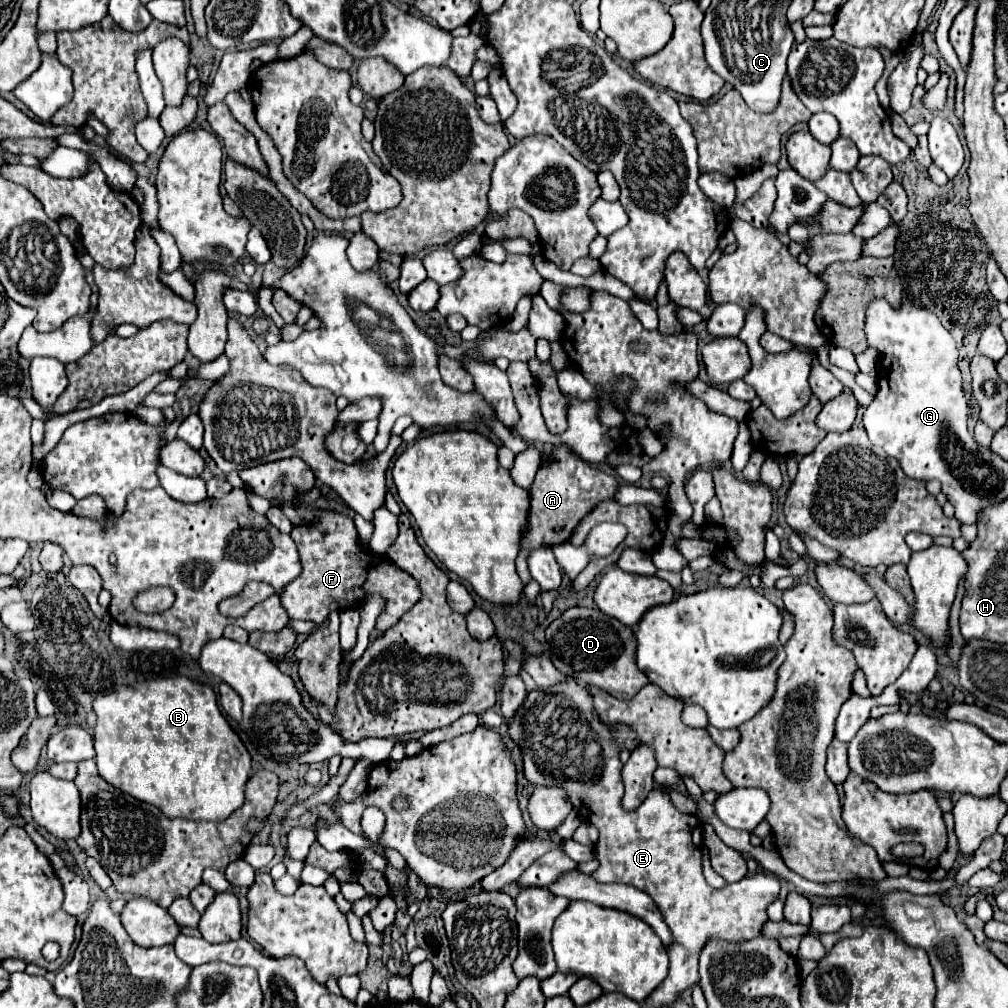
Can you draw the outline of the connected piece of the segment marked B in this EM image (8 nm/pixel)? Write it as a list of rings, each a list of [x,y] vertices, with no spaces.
[[[185,676],[154,677],[134,686],[120,686],[94,699],[98,717],[94,727],[94,749],[98,773],[114,787],[138,801],[156,805],[166,817],[222,821],[244,803],[244,787],[250,773],[250,755],[216,705],[210,685]]]

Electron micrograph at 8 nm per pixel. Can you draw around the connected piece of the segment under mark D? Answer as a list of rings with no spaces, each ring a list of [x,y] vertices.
[[[572,607],[564,611],[548,625],[546,643],[550,647],[550,659],[558,671],[584,685],[600,687],[616,699],[628,701],[650,683],[636,667],[636,637],[632,627],[606,617],[598,607]]]

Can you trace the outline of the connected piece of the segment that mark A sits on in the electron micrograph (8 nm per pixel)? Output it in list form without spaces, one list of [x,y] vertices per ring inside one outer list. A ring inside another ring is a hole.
[[[556,445],[552,455],[554,455],[554,461],[538,469],[534,485],[530,487],[528,523],[532,525],[532,531],[522,539],[522,551],[516,559],[516,573],[524,585],[528,585],[530,581],[526,553],[538,545],[558,545],[568,541],[574,527],[582,521],[582,517],[586,517],[586,513],[590,513],[600,501],[614,499],[614,493],[618,489],[616,477],[610,477],[590,467],[570,447]]]

